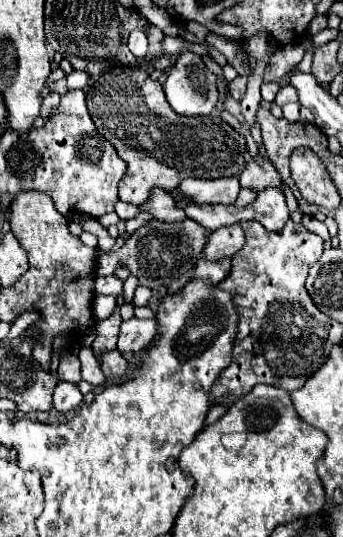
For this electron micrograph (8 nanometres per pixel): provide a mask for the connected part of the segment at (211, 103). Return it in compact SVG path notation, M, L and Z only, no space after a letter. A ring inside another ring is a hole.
M185 50L177 56L175 64L171 66L167 80L163 84L165 88L165 96L167 102L171 104L171 108L183 116L207 116L211 114L211 110L215 108L217 100L219 100L219 92L217 92L217 76L205 66L203 58Z

